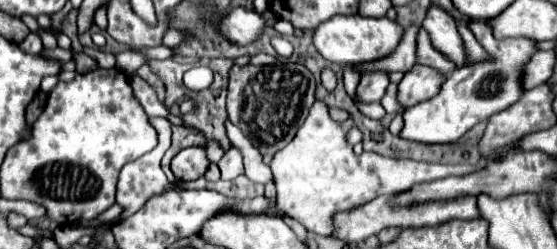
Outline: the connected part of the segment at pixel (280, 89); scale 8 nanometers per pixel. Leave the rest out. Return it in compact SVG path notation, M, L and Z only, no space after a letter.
M278 61L274 65L262 67L234 65L230 69L226 99L228 119L242 129L242 133L252 141L252 145L260 149L264 163L268 163L274 151L292 141L292 137L304 123L312 103L316 101L314 91L316 91L314 75L300 63Z

